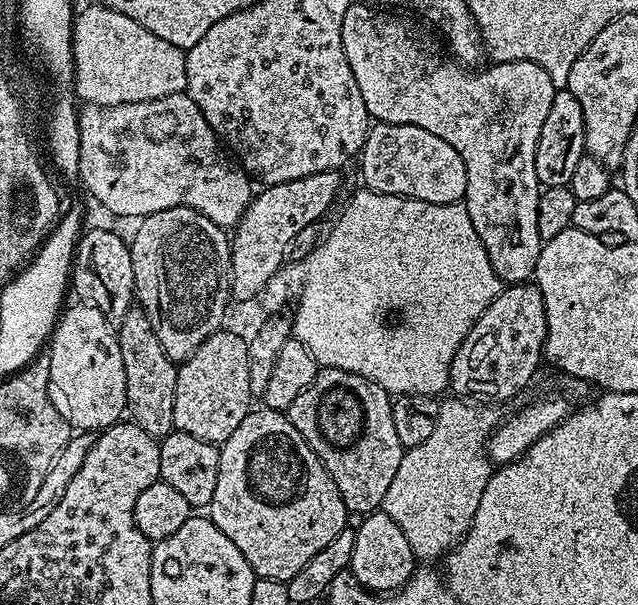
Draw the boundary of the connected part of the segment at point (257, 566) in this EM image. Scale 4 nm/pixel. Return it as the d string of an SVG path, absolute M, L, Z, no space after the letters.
M266 408L252 409L245 420L237 424L237 432L219 446L217 488L213 488L209 517L214 526L221 528L221 532L237 544L256 578L272 578L285 583L297 576L325 544L330 544L337 532L349 526L349 512L341 500L341 492L337 484L333 484L325 464L321 464L317 452L313 452L301 432L293 428L286 413Z

